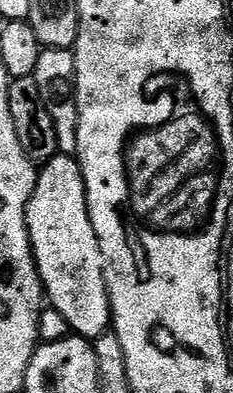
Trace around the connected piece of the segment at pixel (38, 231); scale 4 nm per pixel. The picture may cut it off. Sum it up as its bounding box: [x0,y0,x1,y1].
[28,154,112,341]

